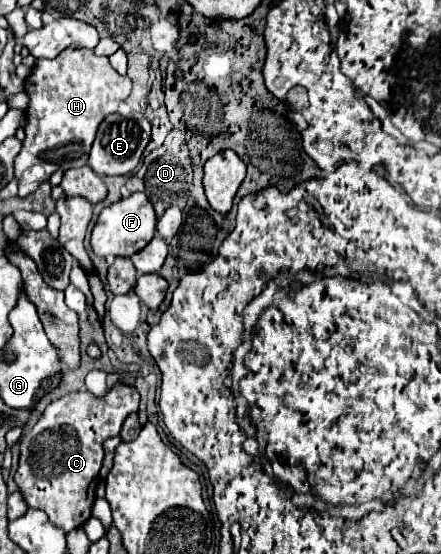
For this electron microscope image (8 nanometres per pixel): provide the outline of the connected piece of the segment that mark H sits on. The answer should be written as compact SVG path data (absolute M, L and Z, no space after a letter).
M65 49L56 59L38 59L26 79L30 105L26 109L26 139L16 157L18 197L34 193L58 169L66 171L86 165L98 125L118 109L118 103L130 95L130 89L130 77L118 75L108 57L98 57L90 49Z

